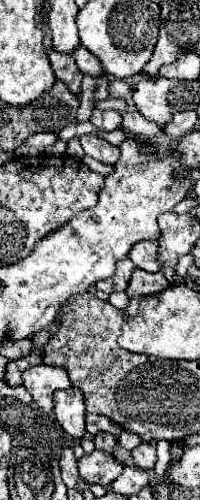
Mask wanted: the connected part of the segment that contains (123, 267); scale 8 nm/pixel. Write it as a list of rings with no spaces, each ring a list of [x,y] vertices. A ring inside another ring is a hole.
[[[131,259],[119,261],[117,271],[115,271],[115,277],[105,279],[105,281],[99,281],[99,283],[97,283],[97,289],[99,289],[99,291],[105,291],[105,293],[125,291],[127,285],[129,285],[129,281],[131,281],[131,271],[133,271],[133,269],[135,269],[135,265],[133,265]]]

